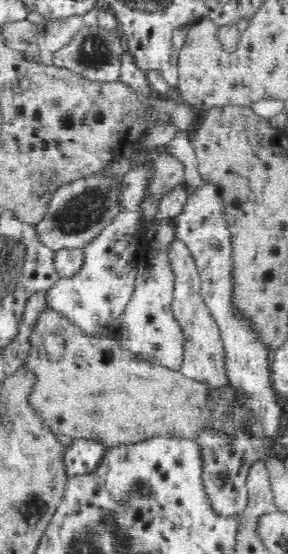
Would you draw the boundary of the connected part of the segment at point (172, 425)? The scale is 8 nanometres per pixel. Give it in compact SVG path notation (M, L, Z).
M48 307L45 309L43 315L39 315L39 321L35 323L31 335L32 349L31 353L29 353L29 360L24 364L25 366L31 366L31 368L35 370L35 374L37 374L37 385L33 387L33 393L31 393L31 404L33 404L35 410L39 410L39 414L45 418L47 424L51 426L51 430L57 433L62 433L73 439L90 439L91 441L96 441L101 445L105 445L106 448L112 448L119 445L134 444L153 437L196 440L197 437L199 437L199 431L222 434L224 437L235 437L235 433L242 434L251 431L251 427L253 427L253 423L255 423L255 414L253 414L253 410L251 410L245 402L241 402L244 391L239 390L235 384L229 384L228 375L227 384L215 388L213 384L209 384L209 382L205 382L205 380L187 377L180 369L172 370L171 368L159 365L153 361L138 359L125 348L119 347L117 340L111 333L102 337L85 336L75 324L67 321L67 319L56 313L56 311L51 311Z

